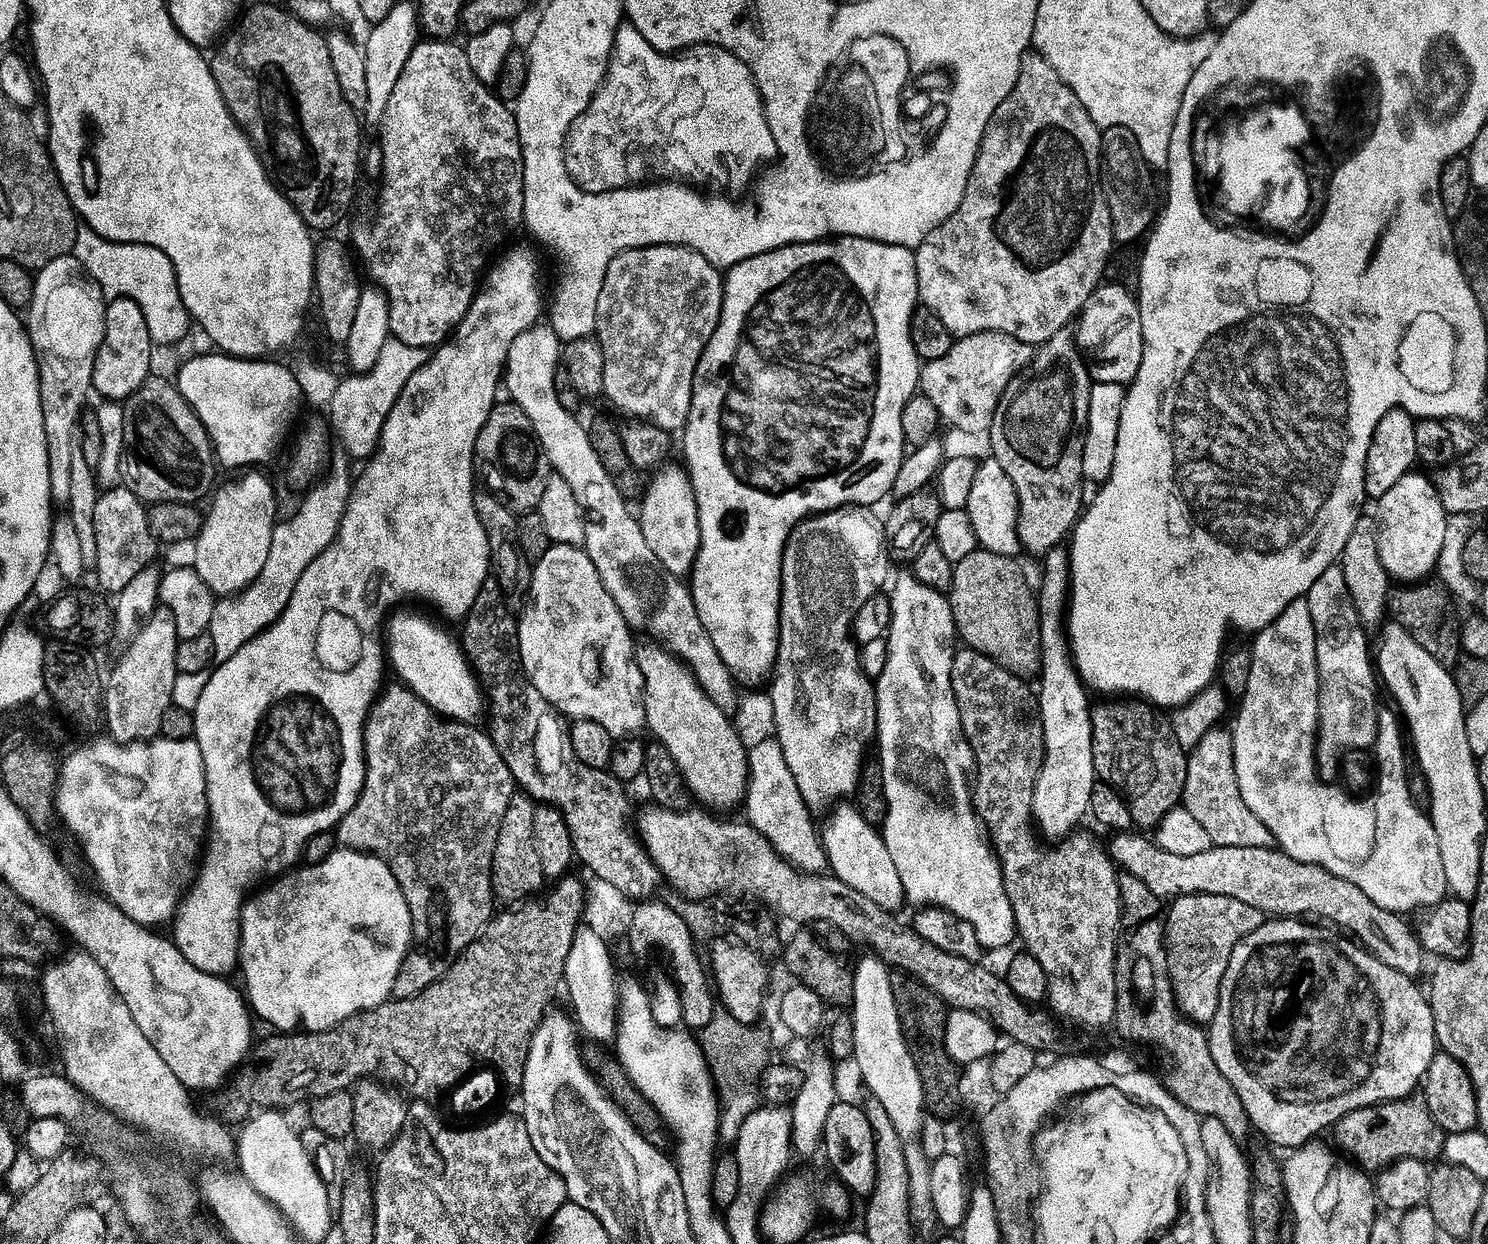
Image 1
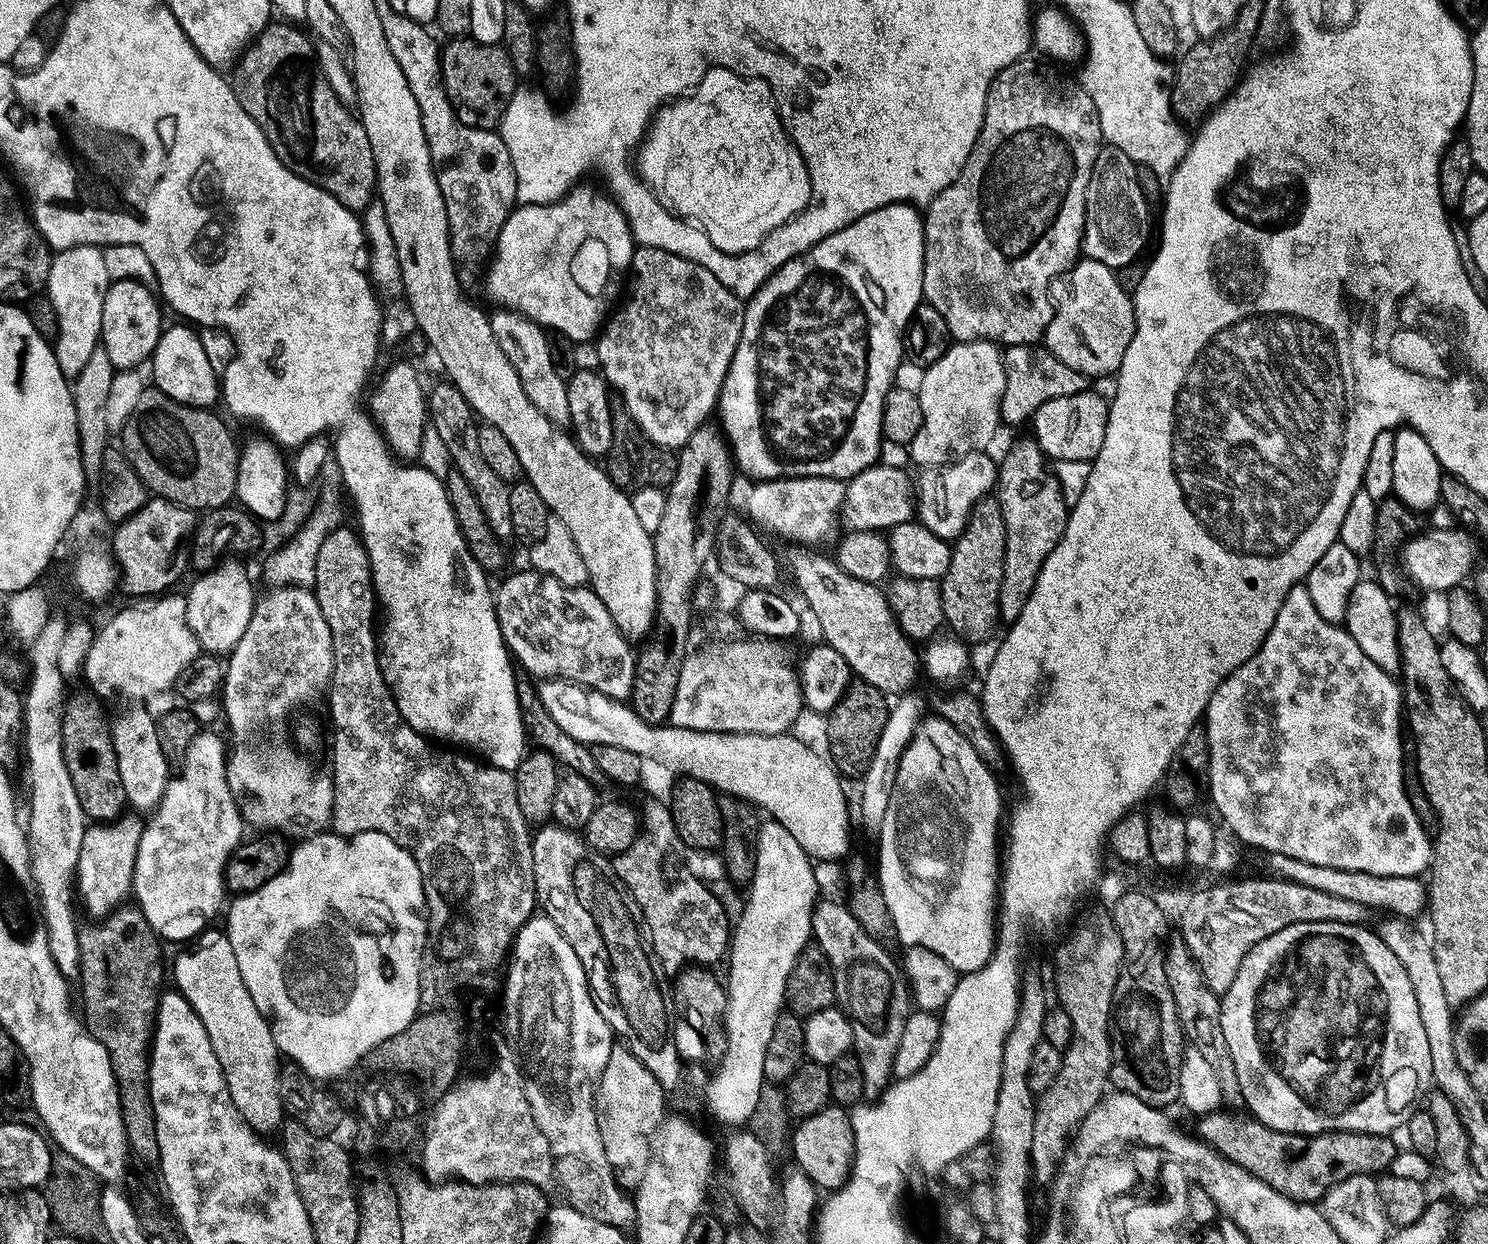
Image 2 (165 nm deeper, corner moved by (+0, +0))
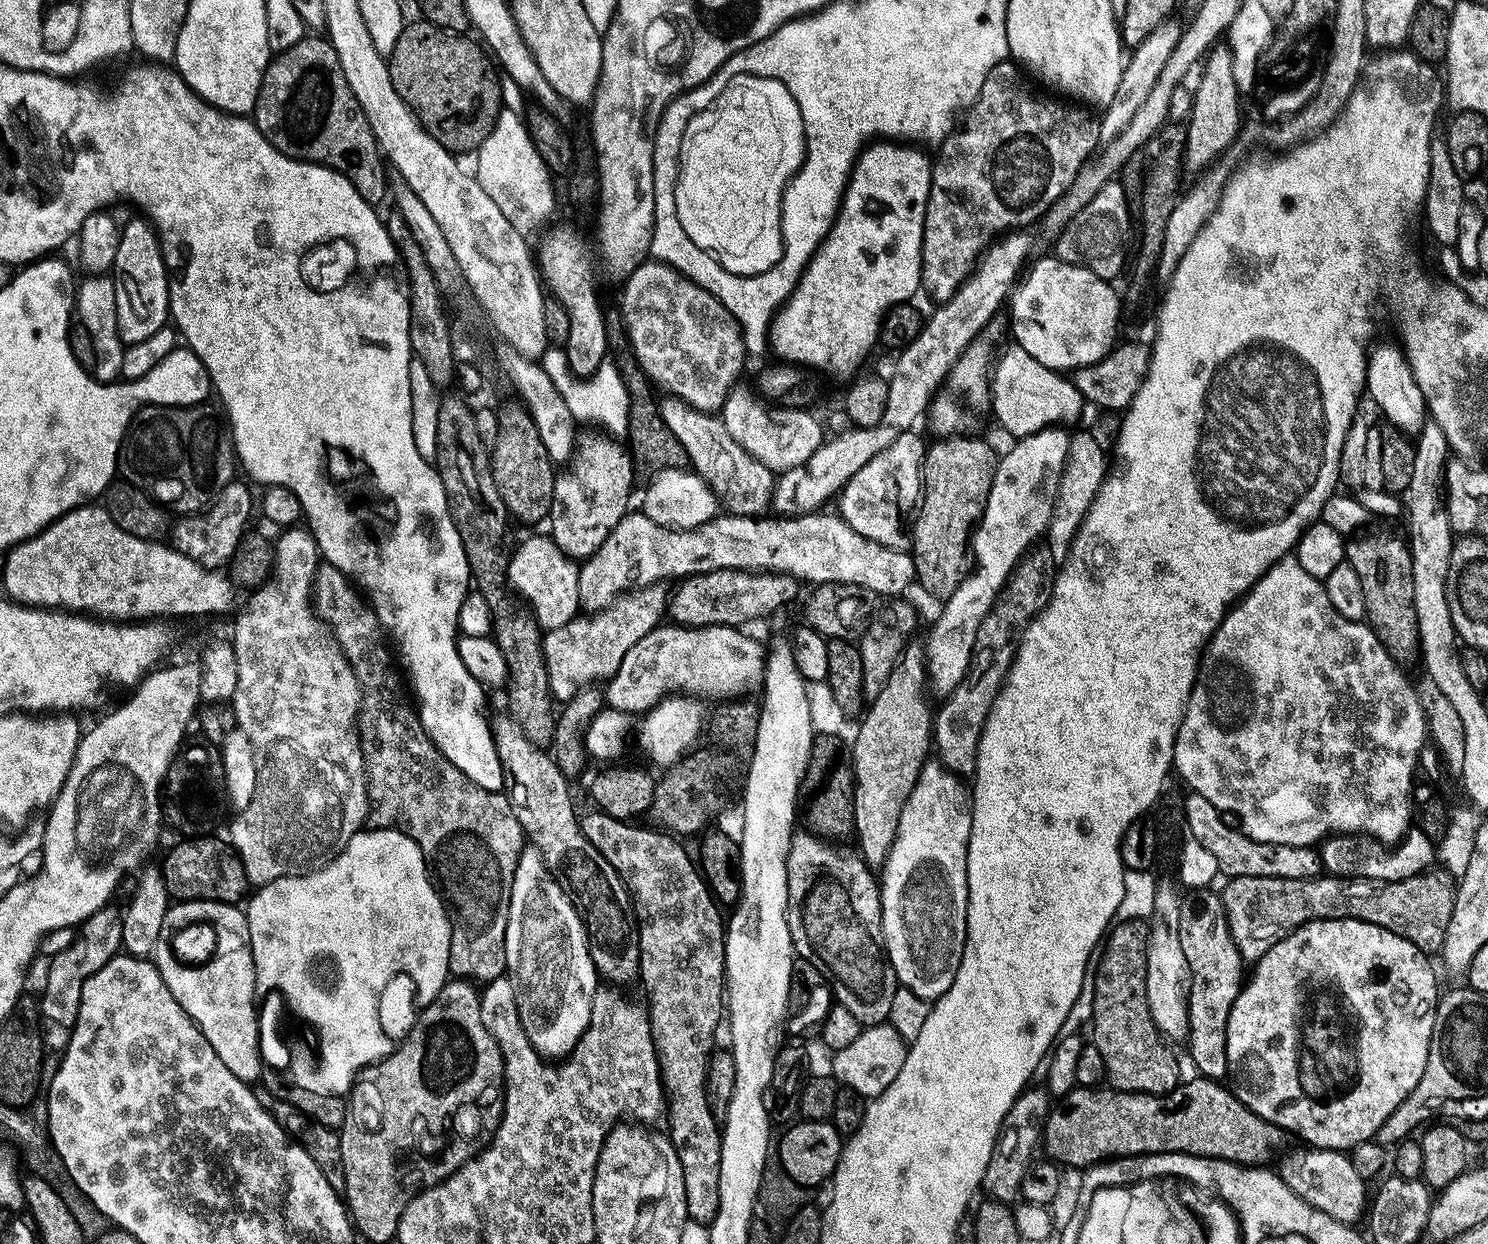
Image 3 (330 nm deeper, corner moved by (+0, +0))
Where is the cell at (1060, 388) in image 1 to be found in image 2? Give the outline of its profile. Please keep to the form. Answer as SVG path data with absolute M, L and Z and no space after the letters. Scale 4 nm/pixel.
M1032 438L1014 445L1012 453L999 465L998 499L1006 522L1006 562L1000 583L999 619L1011 626L1022 618L1026 602L1030 602L1030 594L1038 586L1042 566L1054 554L1058 542L1062 542L1070 507L1064 500L1059 478L1050 471L1049 461Z

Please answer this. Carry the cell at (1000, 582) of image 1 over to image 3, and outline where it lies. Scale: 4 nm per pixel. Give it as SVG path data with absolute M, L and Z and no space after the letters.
M940 438L936 445L927 449L923 467L923 495L915 513L914 559L916 578L930 594L941 598L954 595L974 569L973 533L977 529L987 508L991 487L994 484L998 453L984 440L966 440L968 438Z

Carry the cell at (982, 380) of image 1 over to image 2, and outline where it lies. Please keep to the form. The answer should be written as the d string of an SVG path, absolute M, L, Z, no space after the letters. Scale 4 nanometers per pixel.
M1044 346L1009 347L1004 362L1008 372L1008 389L1000 404L1000 415L1005 425L1024 424L1027 420L1029 423L1036 411L1046 406L1046 402L1054 402L1058 398L1074 398L1090 388L1088 377L1066 366L1065 362Z

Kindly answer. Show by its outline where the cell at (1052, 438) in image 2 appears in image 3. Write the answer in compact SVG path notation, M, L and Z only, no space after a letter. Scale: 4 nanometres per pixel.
M1020 345L1010 346L1002 358L997 359L992 372L990 406L1001 426L1013 438L1023 438L1059 425L1062 422L1059 420L1078 419L1086 402L1071 379L1046 369Z

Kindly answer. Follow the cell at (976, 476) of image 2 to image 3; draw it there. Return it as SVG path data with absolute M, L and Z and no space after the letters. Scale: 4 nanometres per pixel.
M915 431L903 434L888 448L878 454L854 479L845 486L838 496L839 515L858 534L870 538L887 548L908 552L914 540L904 529L904 516L915 511L923 495L924 457L927 443Z

